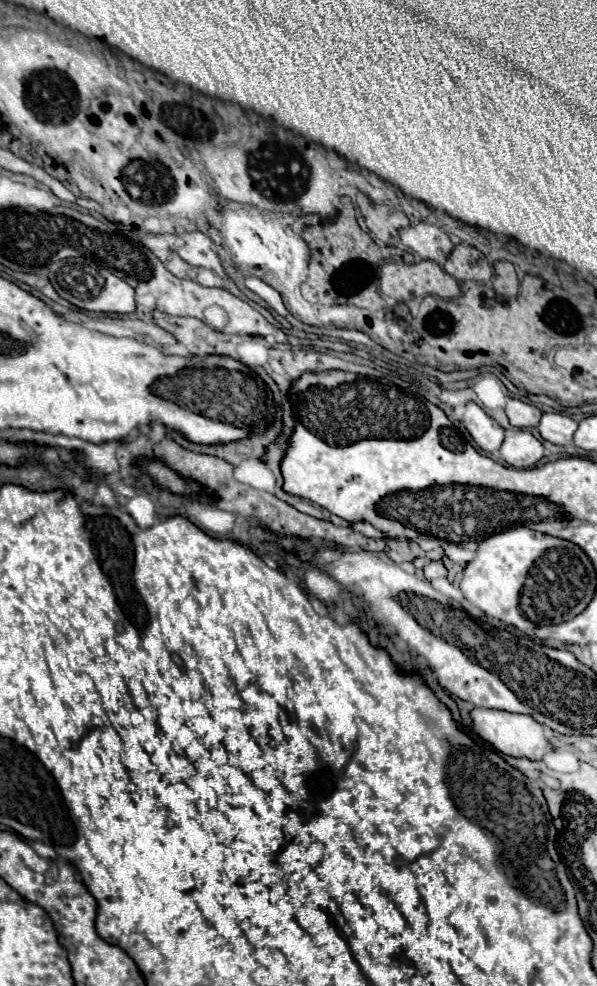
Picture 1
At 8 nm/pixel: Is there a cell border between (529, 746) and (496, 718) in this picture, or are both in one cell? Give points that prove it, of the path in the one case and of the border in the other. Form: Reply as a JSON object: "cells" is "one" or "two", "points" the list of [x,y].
{"cells":"one","points":[[509,734]]}

